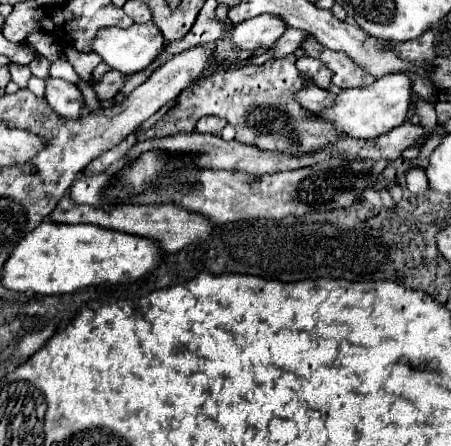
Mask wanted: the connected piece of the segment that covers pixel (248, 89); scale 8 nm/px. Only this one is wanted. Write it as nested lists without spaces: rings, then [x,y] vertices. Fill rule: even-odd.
[[[288,54],[280,60],[268,60],[262,66],[220,70],[204,80],[198,80],[192,88],[186,88],[178,96],[178,104],[168,110],[166,116],[150,130],[136,130],[134,134],[138,140],[146,140],[156,136],[172,136],[176,132],[192,132],[200,118],[216,114],[236,128],[236,140],[242,144],[288,154],[314,152],[330,142],[336,142],[338,134],[330,122],[312,118],[310,112],[300,108],[300,104],[294,100],[294,94],[308,84],[312,82],[302,80],[294,54]]]

